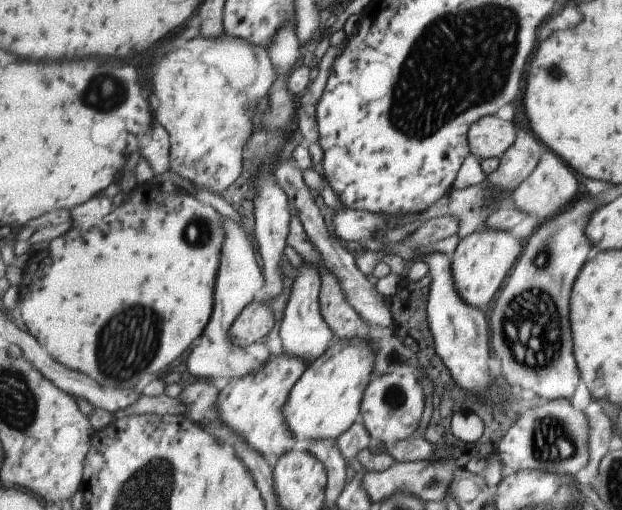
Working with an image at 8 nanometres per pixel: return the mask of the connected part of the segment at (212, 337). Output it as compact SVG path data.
M224 219L226 238L222 248L220 273L216 283L216 299L212 319L205 328L203 335L195 344L187 358L187 370L199 378L213 378L218 382L240 378L248 373L262 368L272 356L267 345L261 343L250 346L238 346L231 343L231 322L247 309L248 305L257 298L266 286L266 277L261 267L257 265L259 256L253 250L253 243L247 231L241 225Z

